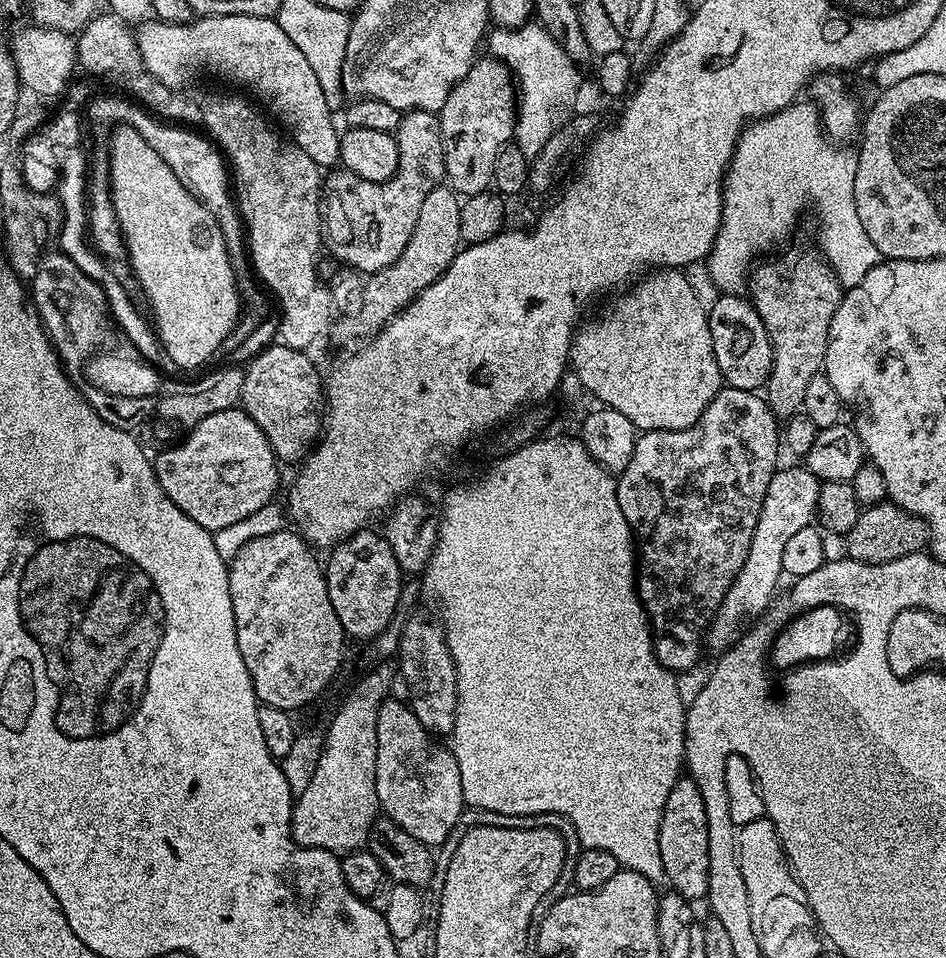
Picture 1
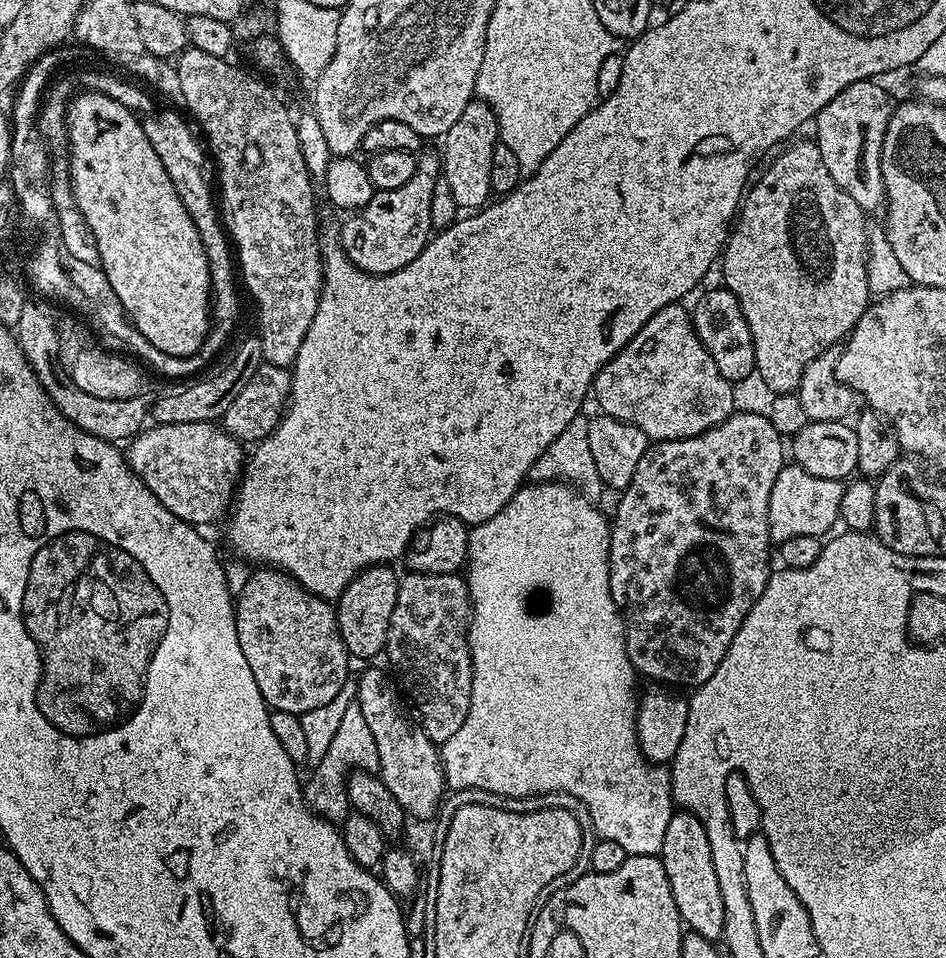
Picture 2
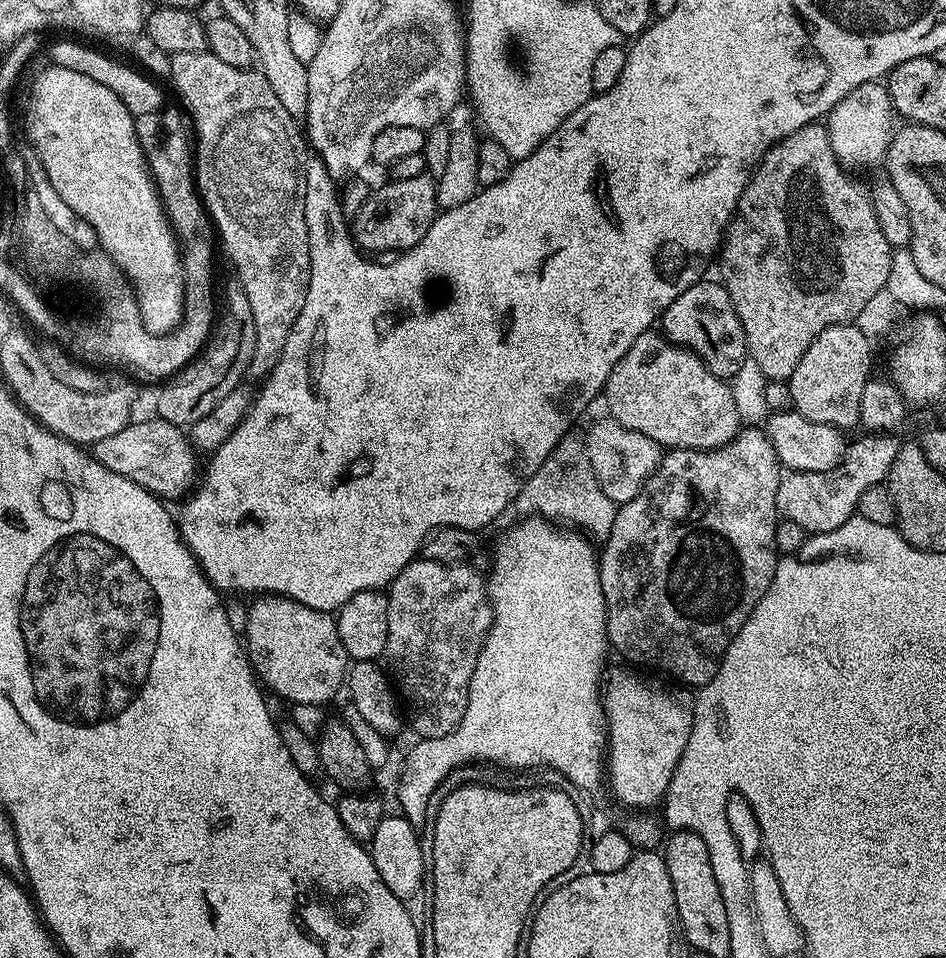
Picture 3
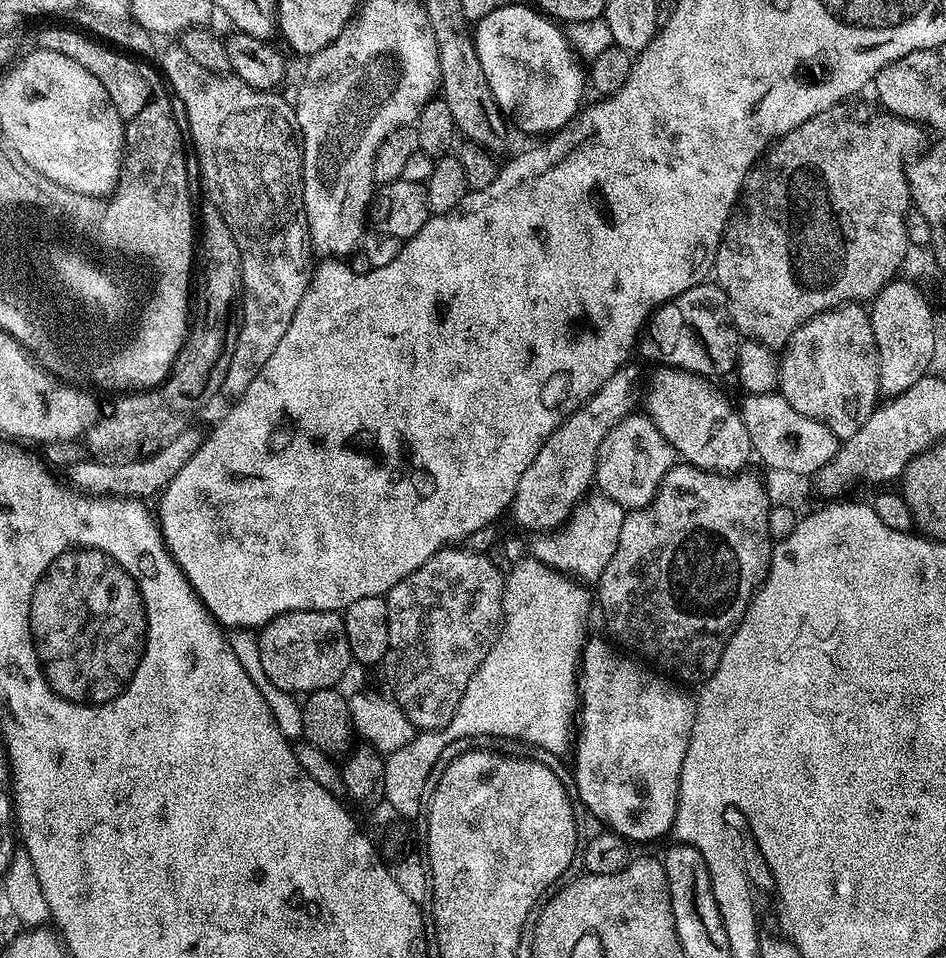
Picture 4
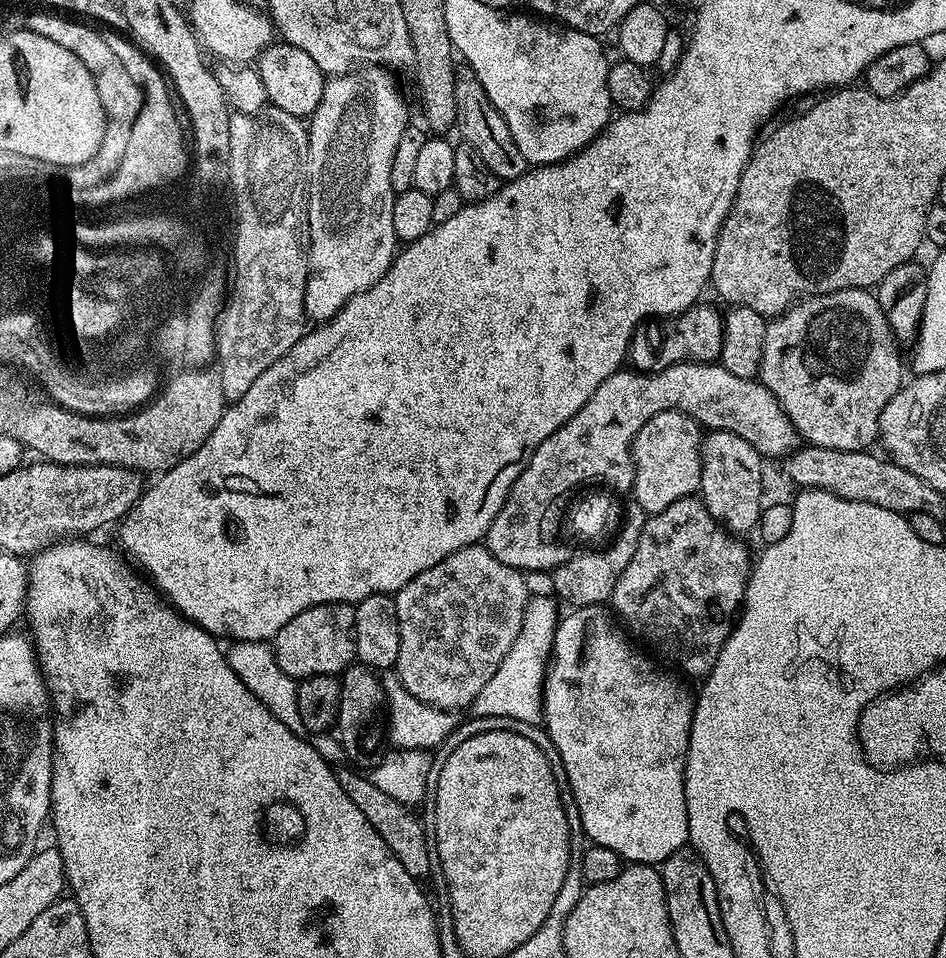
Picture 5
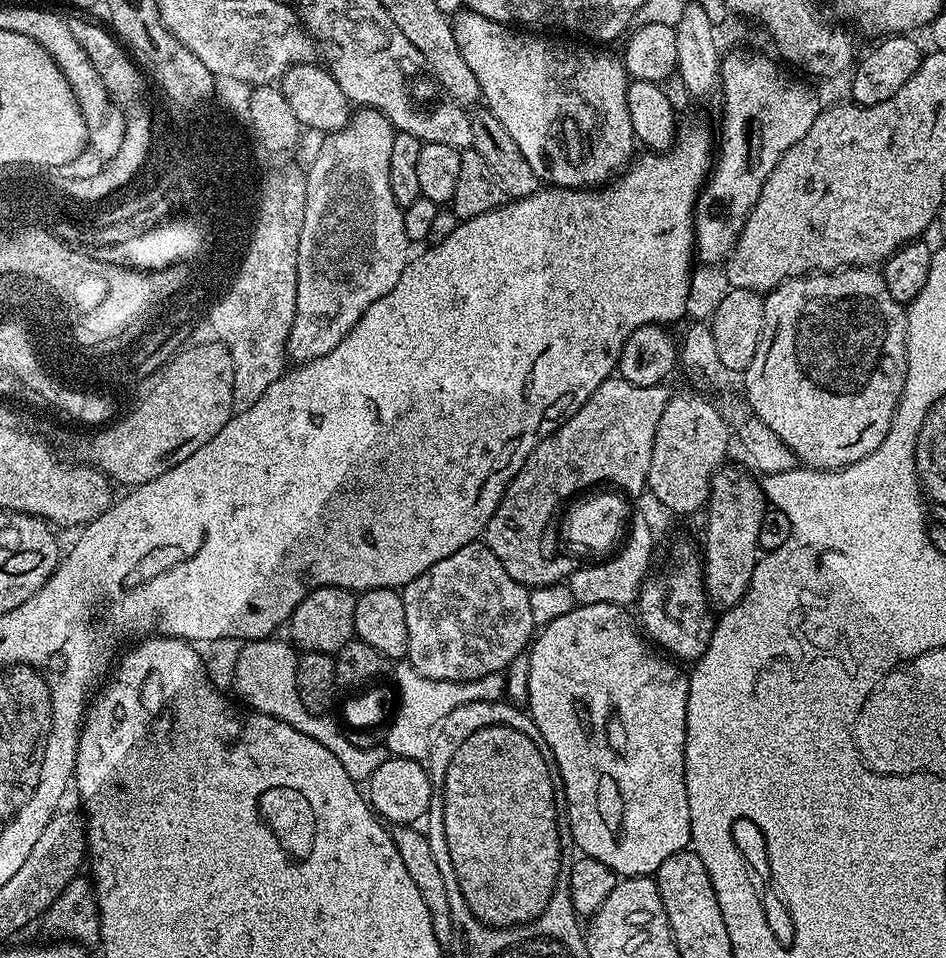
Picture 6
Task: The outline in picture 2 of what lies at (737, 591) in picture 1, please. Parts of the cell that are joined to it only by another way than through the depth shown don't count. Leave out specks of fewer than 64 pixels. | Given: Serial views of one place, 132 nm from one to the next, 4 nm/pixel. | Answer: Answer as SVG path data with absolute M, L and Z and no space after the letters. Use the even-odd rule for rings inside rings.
M794 462L785 463L784 468L778 474L774 482L774 490L770 490L770 534L773 545L778 546L786 542L786 538L798 538L801 534L823 537L824 532L831 533L832 527L837 526L840 520L840 507L845 489L845 481L831 480L830 478L818 478L806 470L802 470Z

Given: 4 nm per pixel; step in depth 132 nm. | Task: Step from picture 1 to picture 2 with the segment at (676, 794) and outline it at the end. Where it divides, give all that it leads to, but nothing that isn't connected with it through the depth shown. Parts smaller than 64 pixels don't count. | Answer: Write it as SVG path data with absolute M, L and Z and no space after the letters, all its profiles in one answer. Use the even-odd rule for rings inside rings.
M676 810L671 813L659 857L662 866L666 866L670 894L674 894L674 906L678 906L683 927L707 940L719 941L724 935L722 889L718 887L718 874L714 874L714 858L710 858L706 826L698 822L693 812Z

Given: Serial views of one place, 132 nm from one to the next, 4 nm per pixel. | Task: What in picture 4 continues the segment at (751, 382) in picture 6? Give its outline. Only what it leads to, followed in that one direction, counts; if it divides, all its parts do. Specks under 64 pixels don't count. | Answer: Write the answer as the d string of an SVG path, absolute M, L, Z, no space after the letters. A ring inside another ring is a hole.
M859 303L842 304L838 308L831 308L825 312L819 312L814 318L807 320L802 326L798 326L798 330L794 330L794 334L788 339L788 343L784 345L779 353L780 357L780 386L779 395L786 398L786 402L790 402L790 406L794 406L794 410L798 410L798 414L806 414L806 418L814 418L814 422L822 422L822 426L826 426L837 440L843 442L849 440L854 434L858 434L858 430L862 430L862 426L872 417L872 411L878 407L878 401L881 399L880 379L878 378L878 350L874 342L874 330L872 329L872 317L867 307L861 306Z

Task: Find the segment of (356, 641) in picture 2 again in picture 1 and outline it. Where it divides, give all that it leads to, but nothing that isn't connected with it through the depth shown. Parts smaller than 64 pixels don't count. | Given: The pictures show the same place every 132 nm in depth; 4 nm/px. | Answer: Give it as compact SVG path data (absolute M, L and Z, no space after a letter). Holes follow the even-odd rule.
M361 530L353 536L347 536L341 544L331 549L332 556L326 560L324 577L330 594L330 606L334 606L334 614L338 614L338 622L342 622L345 637L369 642L382 634L387 624L397 615L396 607L400 604L400 579L402 573L394 558L394 550L390 550L388 541L379 531Z

